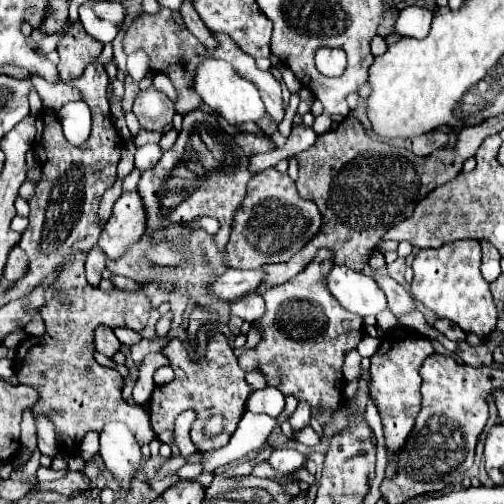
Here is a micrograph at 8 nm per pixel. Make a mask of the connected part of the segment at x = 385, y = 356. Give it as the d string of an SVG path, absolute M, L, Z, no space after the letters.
M396 326L394 330L388 330L382 338L380 348L370 358L370 398L374 400L378 414L382 418L384 426L384 440L388 452L400 452L404 448L404 440L408 438L408 432L412 432L412 424L416 420L416 412L420 412L420 364L434 354L434 346L430 338L418 334L412 328Z

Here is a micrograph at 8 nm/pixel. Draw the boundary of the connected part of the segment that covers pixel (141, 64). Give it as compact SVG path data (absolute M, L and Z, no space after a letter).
M136 50L136 52L130 52L128 54L128 74L136 80L136 82L140 82L146 74L150 74L152 72L152 68L150 68L150 64L148 64L148 54L146 52L140 52L140 50Z

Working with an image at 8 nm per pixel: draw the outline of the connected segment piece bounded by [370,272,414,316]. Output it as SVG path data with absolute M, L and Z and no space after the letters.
M372 272L370 276L376 280L376 284L380 284L382 292L384 292L386 298L388 298L388 308L390 308L396 316L406 314L406 312L410 312L410 310L414 308L414 300L412 300L410 292L404 290L404 286L400 286L396 280L392 280L390 276L380 276L380 274L376 274L376 272Z

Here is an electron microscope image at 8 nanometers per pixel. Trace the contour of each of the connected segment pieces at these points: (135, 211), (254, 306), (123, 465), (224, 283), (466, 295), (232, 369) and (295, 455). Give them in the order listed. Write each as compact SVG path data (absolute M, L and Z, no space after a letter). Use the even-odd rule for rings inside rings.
M138 192L122 194L116 200L112 216L106 222L106 228L100 234L98 246L106 254L108 260L118 260L126 254L126 250L142 238L146 230L146 212L142 206L142 198Z
M260 294L248 296L244 300L234 302L230 310L232 310L232 314L240 316L246 322L254 322L254 320L258 320L264 314L264 298Z
M110 422L100 434L100 452L98 452L114 476L118 490L128 492L132 480L142 468L140 446L134 440L134 434L122 422Z
M226 270L210 284L214 298L236 298L254 290L262 282L262 270Z
M456 240L436 250L420 250L414 258L414 280L410 292L438 318L458 324L464 332L486 338L496 330L496 306L490 284L480 274L482 248L476 240Z
M216 334L208 342L206 354L200 360L192 358L188 348L178 340L172 340L166 346L164 354L170 358L170 366L176 372L176 378L170 384L164 384L162 388L156 386L152 398L148 400L150 422L152 422L152 428L156 432L156 438L160 442L166 442L170 445L172 453L176 455L173 457L180 456L174 438L172 444L172 426L174 426L174 420L176 420L178 414L182 414L184 410L194 410L198 414L198 420L192 428L192 440L196 442L198 450L200 452L210 452L212 448L222 448L224 444L228 444L232 432L236 430L236 426L238 426L238 422L244 414L244 402L246 402L248 394L252 392L252 388L248 386L248 382L244 378L244 372L238 366L238 358L234 356L232 348L228 346L228 340L222 334ZM210 416L222 416L224 418L224 428L216 436L206 436L204 434L204 424Z
M280 448L280 450L272 452L268 462L270 462L270 466L276 472L292 474L292 472L296 472L304 464L304 456L298 450L294 450L294 448Z

